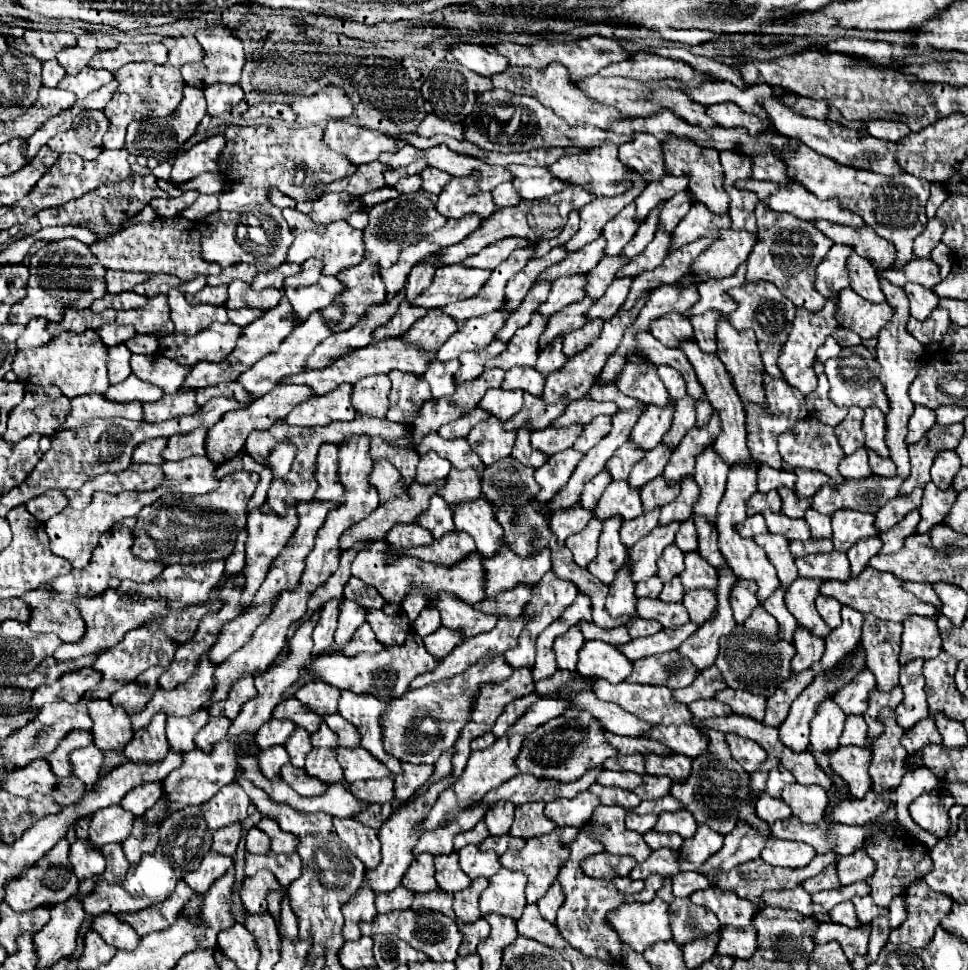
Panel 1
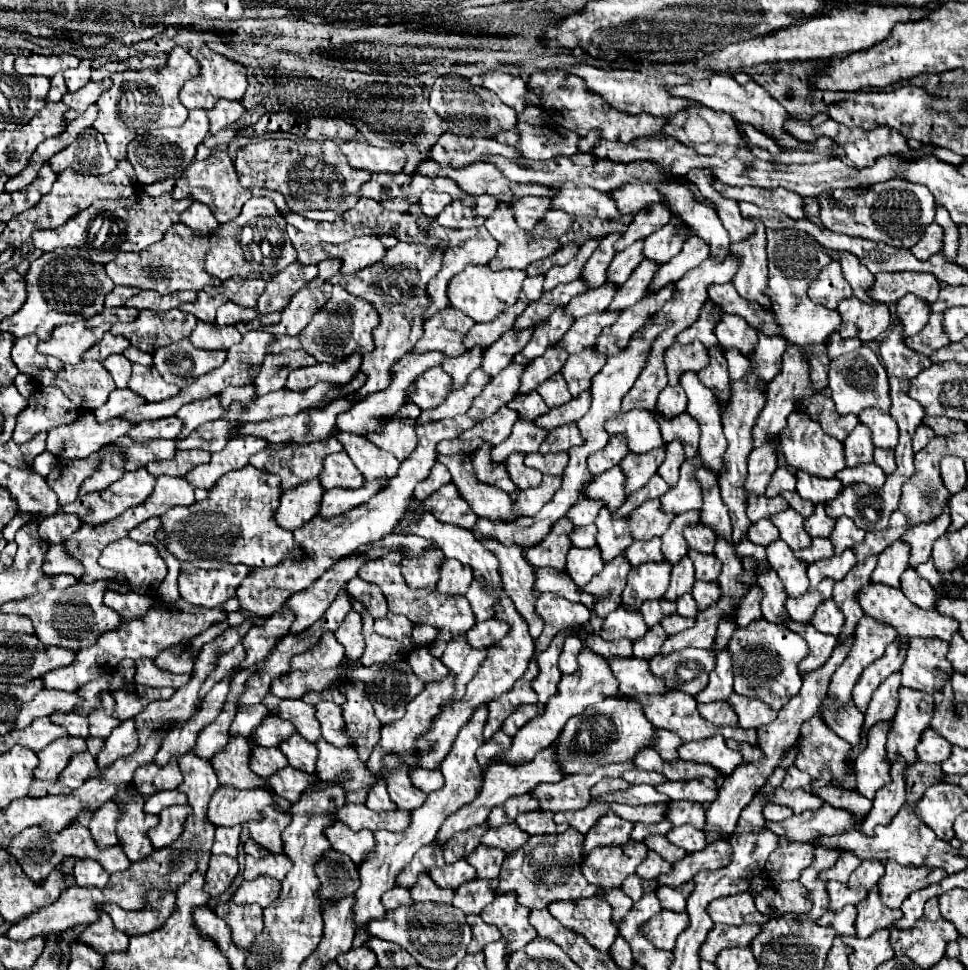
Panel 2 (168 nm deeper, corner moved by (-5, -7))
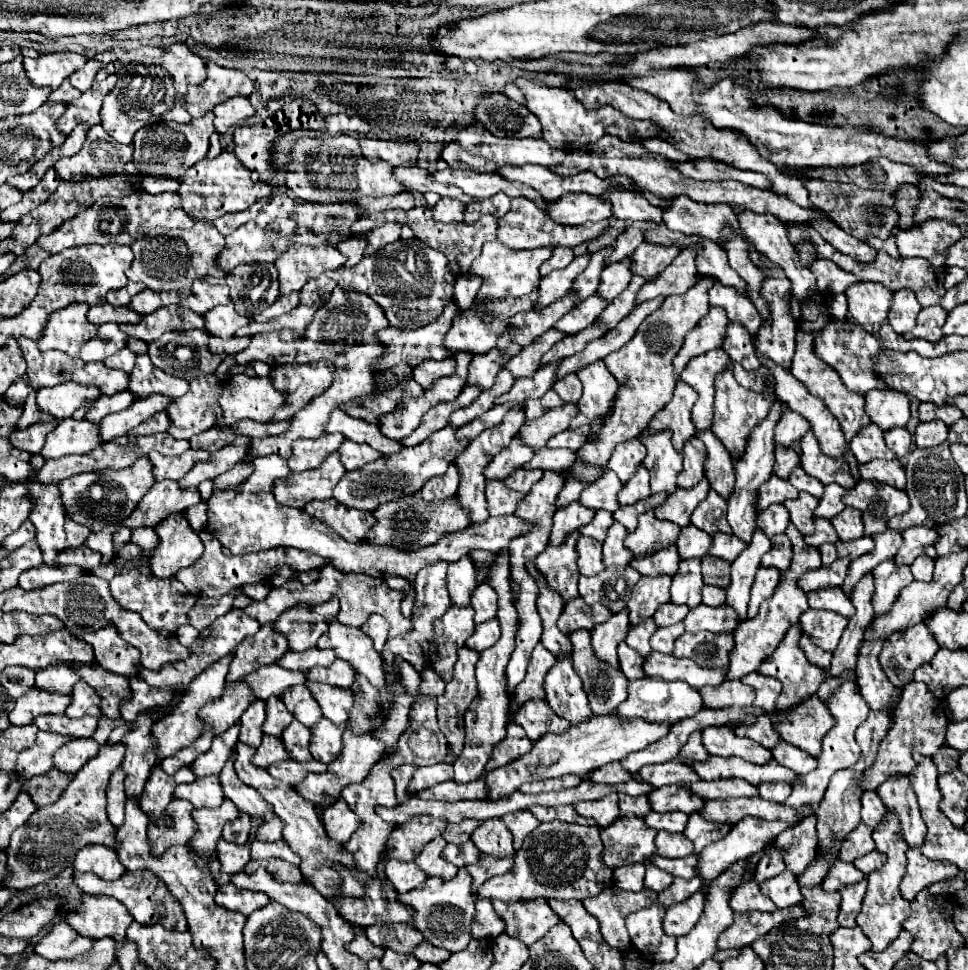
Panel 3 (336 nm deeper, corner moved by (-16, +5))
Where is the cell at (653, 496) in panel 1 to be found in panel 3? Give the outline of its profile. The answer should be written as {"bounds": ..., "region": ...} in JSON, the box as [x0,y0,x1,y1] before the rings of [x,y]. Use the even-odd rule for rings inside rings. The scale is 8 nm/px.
{"bounds":[626,509,680,557],"region":[[[654,509],[642,513],[638,517],[638,527],[628,533],[626,545],[632,549],[634,557],[640,557],[640,553],[648,553],[648,549],[658,549],[660,545],[670,545],[676,543],[680,529],[676,523],[658,519]]]}

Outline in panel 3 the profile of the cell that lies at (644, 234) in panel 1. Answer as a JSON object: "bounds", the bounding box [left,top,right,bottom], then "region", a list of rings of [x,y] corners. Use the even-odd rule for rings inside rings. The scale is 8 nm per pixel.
{"bounds":[598,257,632,301],"region":[[[626,257],[622,261],[614,261],[614,263],[606,265],[598,293],[604,299],[612,301],[616,295],[620,295],[620,291],[628,285],[630,279],[632,279],[632,257]]]}

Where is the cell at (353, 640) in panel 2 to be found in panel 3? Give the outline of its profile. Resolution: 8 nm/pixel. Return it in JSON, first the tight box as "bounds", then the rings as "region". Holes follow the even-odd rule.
{"bounds":[360,615,388,651],"region":[[[370,615],[368,621],[360,629],[374,641],[376,651],[384,649],[384,643],[386,643],[386,637],[388,637],[388,623],[380,615]]]}

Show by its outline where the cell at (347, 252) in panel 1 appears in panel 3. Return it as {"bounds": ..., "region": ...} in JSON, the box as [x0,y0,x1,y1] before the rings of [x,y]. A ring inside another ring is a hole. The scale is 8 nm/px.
{"bounds":[362,223,400,255],"region":[[[384,223],[382,227],[376,227],[376,229],[368,231],[368,233],[364,233],[362,237],[368,243],[366,255],[372,255],[378,249],[382,249],[384,245],[400,239],[400,223]]]}

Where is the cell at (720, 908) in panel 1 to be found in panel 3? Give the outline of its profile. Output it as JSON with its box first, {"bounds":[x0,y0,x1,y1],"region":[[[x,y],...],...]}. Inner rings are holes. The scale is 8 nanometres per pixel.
{"bounds":[730,881,776,913],"region":[[[748,881],[740,887],[734,889],[730,897],[730,907],[736,913],[746,913],[746,911],[772,911],[776,905],[772,905],[772,899],[766,897],[756,881]]]}

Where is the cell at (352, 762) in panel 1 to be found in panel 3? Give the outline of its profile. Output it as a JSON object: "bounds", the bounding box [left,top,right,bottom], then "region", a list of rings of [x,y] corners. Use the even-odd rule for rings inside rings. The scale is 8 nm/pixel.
{"bounds":[310,719,344,763],"region":[[[322,719],[312,727],[312,745],[310,753],[320,763],[332,763],[342,751],[342,733],[344,725],[332,725],[332,721]]]}

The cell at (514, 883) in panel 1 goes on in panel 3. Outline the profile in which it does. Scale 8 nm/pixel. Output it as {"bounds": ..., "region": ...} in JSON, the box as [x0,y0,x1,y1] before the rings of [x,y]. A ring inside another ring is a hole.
{"bounds":[494,897,560,947],"region":[[[542,897],[532,901],[494,901],[494,909],[506,921],[506,933],[520,939],[528,947],[542,939],[556,923],[560,923],[556,913],[552,913]]]}

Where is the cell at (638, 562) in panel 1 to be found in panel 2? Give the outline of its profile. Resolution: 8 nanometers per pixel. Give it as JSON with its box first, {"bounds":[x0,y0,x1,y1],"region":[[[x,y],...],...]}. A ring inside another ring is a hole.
{"bounds":[623,561,671,611],"region":[[[669,561],[639,565],[627,577],[627,587],[623,591],[623,605],[631,611],[639,611],[643,601],[661,599],[667,591],[669,575],[671,575]]]}

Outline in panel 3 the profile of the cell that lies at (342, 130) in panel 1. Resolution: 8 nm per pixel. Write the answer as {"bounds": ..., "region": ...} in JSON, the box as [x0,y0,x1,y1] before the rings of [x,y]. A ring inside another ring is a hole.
{"bounds":[358,137,418,165],"region":[[[362,137],[358,139],[360,151],[366,159],[384,159],[392,165],[412,165],[418,159],[418,147],[406,141],[384,141]]]}

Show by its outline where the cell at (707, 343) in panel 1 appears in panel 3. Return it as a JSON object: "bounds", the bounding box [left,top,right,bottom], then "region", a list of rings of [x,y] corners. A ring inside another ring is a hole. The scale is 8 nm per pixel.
{"bounds":[714,361,774,453],"region":[[[732,361],[730,365],[716,375],[716,401],[714,401],[714,435],[724,443],[724,447],[730,453],[744,453],[744,441],[748,439],[748,433],[758,425],[758,421],[768,413],[774,397],[764,397],[760,393],[753,393],[750,389],[742,387],[732,373]]]}

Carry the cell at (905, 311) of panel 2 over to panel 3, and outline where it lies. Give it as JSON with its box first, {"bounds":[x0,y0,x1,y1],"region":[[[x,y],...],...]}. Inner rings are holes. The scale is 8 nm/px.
{"bounds":[888,289,922,333],"region":[[[900,289],[894,293],[888,323],[896,333],[906,333],[916,327],[916,315],[920,313],[920,309],[922,305],[918,303],[916,295],[910,289]]]}

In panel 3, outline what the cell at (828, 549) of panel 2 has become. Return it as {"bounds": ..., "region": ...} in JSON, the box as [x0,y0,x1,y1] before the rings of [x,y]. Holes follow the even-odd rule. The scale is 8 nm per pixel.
{"bounds":[804,519,838,547],"region":[[[816,519],[816,531],[812,535],[806,535],[804,541],[806,545],[812,545],[812,547],[820,547],[822,543],[836,543],[838,541],[838,533],[834,531],[832,523],[830,521],[824,521],[824,519]]]}

